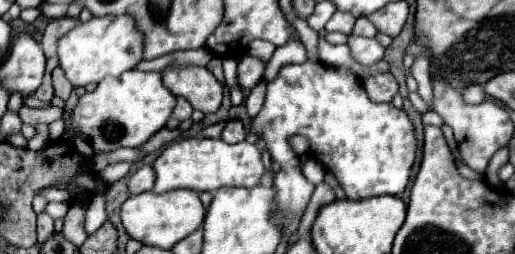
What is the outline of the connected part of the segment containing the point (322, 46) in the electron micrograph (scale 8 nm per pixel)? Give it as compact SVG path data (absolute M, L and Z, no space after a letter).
M320 38L318 40L318 58L324 62L324 64L332 64L332 66L346 66L346 68L352 68L354 72L358 72L358 78L368 78L370 74L374 74L374 72L386 72L388 70L388 64L382 60L382 62L378 62L378 64L374 64L374 66L360 66L354 58L352 58L352 54L350 54L350 48L348 48L348 44L338 44L338 46L334 46L334 44L328 44L324 38Z

